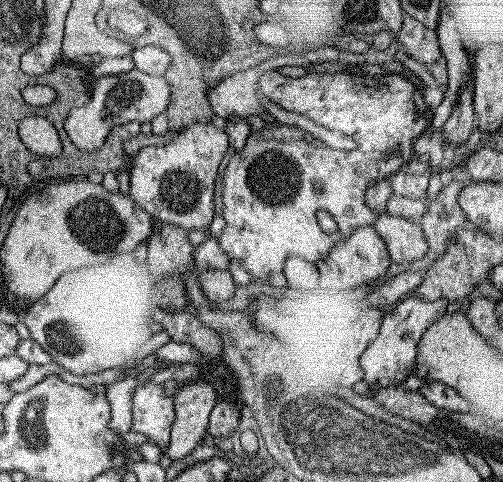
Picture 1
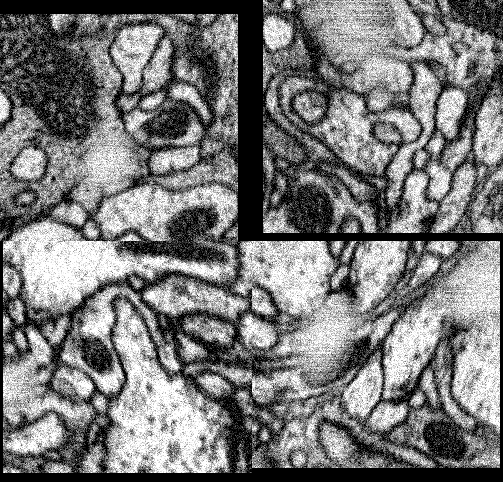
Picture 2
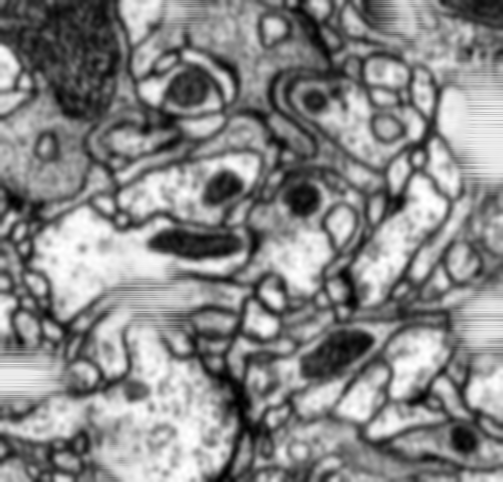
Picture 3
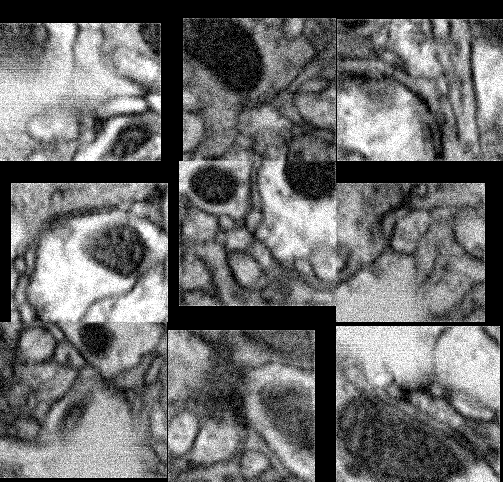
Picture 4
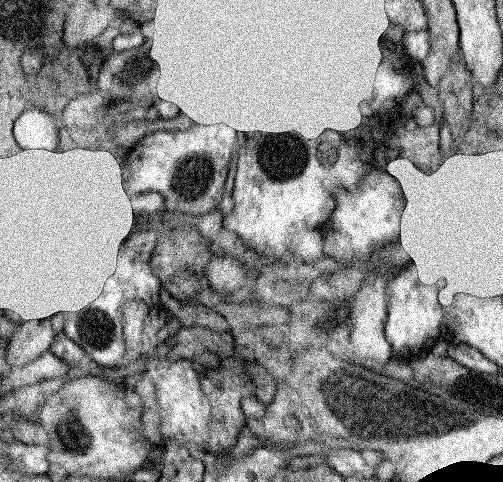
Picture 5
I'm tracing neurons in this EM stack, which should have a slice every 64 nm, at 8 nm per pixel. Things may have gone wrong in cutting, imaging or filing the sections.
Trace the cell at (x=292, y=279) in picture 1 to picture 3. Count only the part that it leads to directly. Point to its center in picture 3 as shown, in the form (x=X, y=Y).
(x=339, y=291)

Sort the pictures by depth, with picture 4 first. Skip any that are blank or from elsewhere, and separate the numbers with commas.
4, 1, 5, 2, 3

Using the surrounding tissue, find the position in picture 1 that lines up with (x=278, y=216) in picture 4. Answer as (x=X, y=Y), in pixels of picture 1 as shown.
(x=242, y=223)

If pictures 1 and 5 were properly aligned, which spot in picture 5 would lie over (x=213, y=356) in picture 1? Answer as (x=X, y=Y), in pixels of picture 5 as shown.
(x=225, y=340)

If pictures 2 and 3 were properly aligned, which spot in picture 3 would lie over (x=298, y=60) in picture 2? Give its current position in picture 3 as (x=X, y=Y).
(x=300, y=55)

